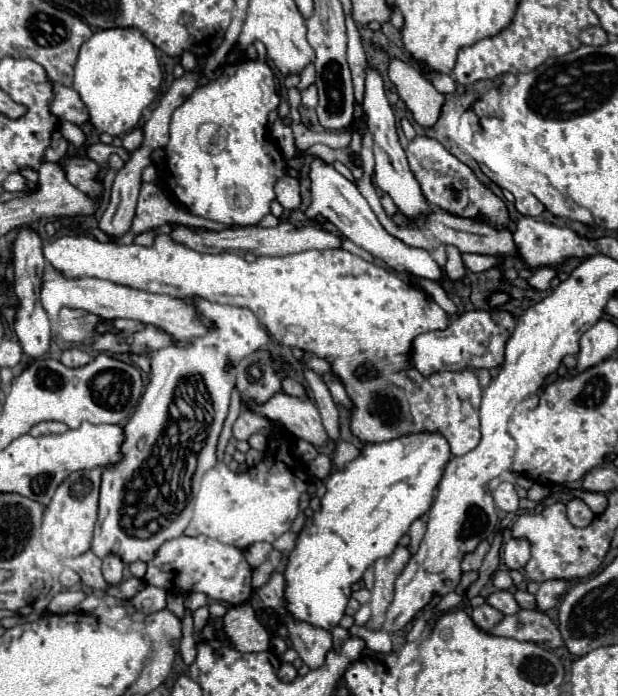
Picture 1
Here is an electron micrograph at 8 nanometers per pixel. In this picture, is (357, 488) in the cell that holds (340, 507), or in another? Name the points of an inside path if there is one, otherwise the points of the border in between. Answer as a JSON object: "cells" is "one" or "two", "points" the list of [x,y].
{"cells":"one","points":[[344,495]]}

